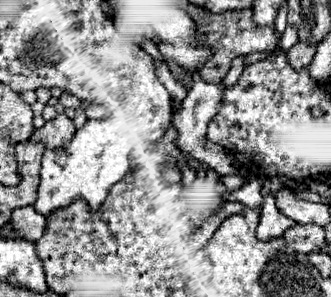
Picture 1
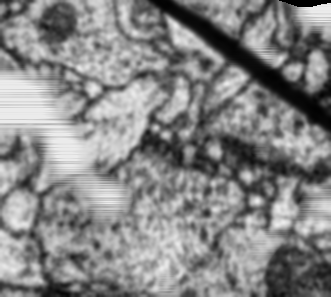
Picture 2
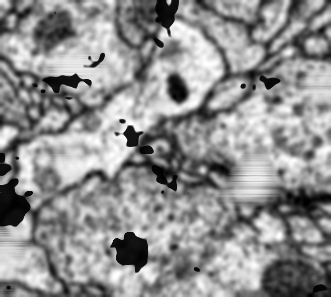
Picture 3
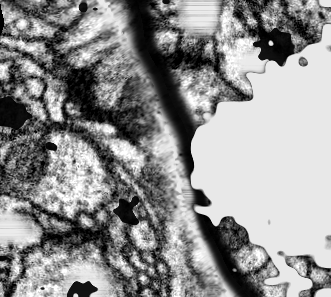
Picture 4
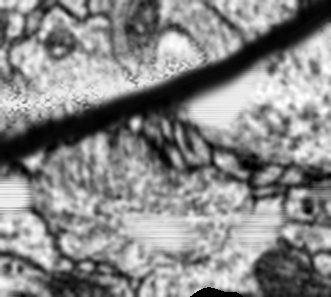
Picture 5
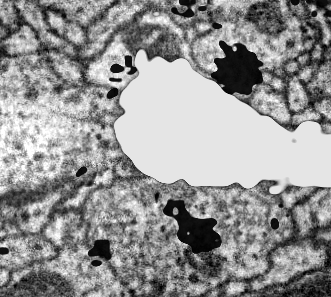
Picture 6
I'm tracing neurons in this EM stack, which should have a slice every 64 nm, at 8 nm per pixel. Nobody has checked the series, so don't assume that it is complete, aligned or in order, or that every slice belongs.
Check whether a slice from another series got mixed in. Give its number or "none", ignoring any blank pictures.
4

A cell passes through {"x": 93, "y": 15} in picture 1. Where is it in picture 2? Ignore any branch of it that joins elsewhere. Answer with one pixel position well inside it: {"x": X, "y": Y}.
{"x": 64, "y": 29}

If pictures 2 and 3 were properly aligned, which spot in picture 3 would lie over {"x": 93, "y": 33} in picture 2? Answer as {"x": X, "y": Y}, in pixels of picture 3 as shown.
{"x": 89, "y": 42}

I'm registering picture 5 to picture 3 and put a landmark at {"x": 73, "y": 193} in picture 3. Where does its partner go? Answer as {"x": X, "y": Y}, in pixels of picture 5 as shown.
{"x": 69, "y": 163}

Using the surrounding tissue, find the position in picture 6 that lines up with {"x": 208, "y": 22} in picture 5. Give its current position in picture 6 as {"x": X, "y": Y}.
{"x": 121, "y": 16}

